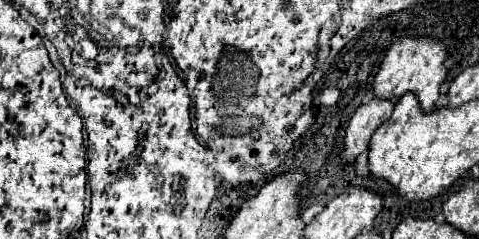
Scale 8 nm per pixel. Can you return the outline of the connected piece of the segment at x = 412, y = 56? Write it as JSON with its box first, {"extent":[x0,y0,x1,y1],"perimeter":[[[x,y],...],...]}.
{"extent":[373,35,449,111],"perimeter":[[[403,35],[399,41],[395,41],[389,47],[389,51],[387,51],[383,63],[381,63],[381,69],[375,75],[375,81],[373,81],[375,97],[397,101],[403,93],[413,91],[413,93],[417,93],[421,107],[425,111],[431,109],[435,105],[437,97],[439,97],[441,83],[445,81],[445,77],[449,73],[449,69],[445,67],[445,59],[447,57],[449,57],[447,45],[441,39],[407,37],[407,35]]]}

